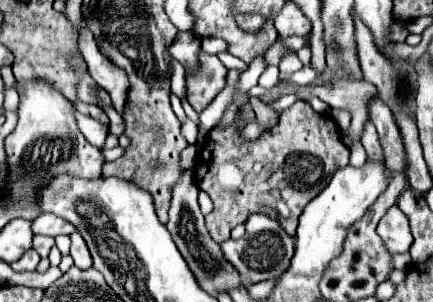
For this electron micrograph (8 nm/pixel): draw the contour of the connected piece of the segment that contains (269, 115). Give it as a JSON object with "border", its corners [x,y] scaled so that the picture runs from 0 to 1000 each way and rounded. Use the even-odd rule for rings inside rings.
{"border":[[[580,321],[575,334],[584,348],[591,397],[603,417],[624,427],[640,411],[644,381],[626,351],[621,351],[621,344],[607,341],[591,321]]]}

